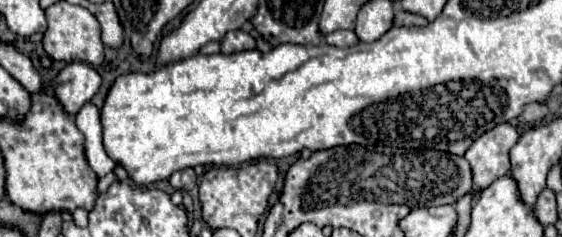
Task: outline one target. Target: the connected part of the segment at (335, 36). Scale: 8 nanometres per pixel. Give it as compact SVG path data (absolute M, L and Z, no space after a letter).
M332 31L326 35L326 43L334 47L352 47L358 43L358 37L354 31Z

